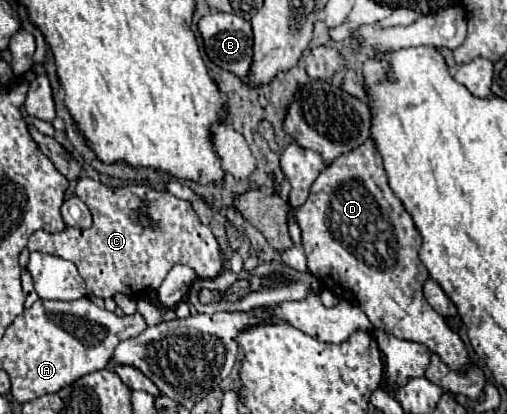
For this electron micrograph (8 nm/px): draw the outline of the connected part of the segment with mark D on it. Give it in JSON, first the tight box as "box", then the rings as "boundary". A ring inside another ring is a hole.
{"box":[290,139,470,371],"boundary":[[[368,139],[360,147],[344,153],[334,163],[330,163],[314,181],[308,201],[300,209],[290,211],[290,215],[296,217],[296,223],[302,229],[302,245],[308,261],[308,271],[316,275],[326,289],[330,289],[336,297],[358,305],[376,329],[382,329],[398,339],[426,345],[432,353],[438,353],[448,367],[458,371],[470,363],[462,339],[444,323],[444,319],[428,305],[422,295],[422,285],[430,277],[428,269],[418,257],[422,235],[418,233],[402,201],[388,187],[382,155],[378,153],[374,139]]]}

